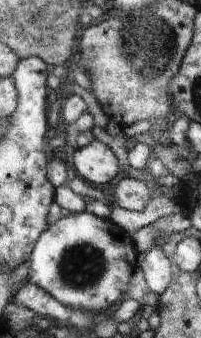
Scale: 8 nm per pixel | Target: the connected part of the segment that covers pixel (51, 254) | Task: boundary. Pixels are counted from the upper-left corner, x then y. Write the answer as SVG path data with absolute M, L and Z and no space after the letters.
M87 211L70 213L60 217L41 234L32 254L30 268L28 282L43 287L61 304L86 313L99 313L123 302L123 294L129 290L133 270L137 268L137 248L130 234L111 219Z

